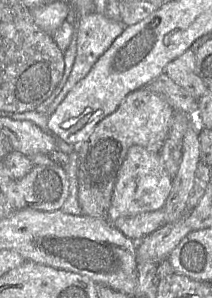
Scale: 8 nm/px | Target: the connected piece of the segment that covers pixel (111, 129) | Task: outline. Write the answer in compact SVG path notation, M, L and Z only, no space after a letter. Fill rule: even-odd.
M142 87L128 94L112 114L96 125L91 135L77 147L78 202L83 215L107 219L118 170L128 149L140 145L160 151L175 111L160 95Z

